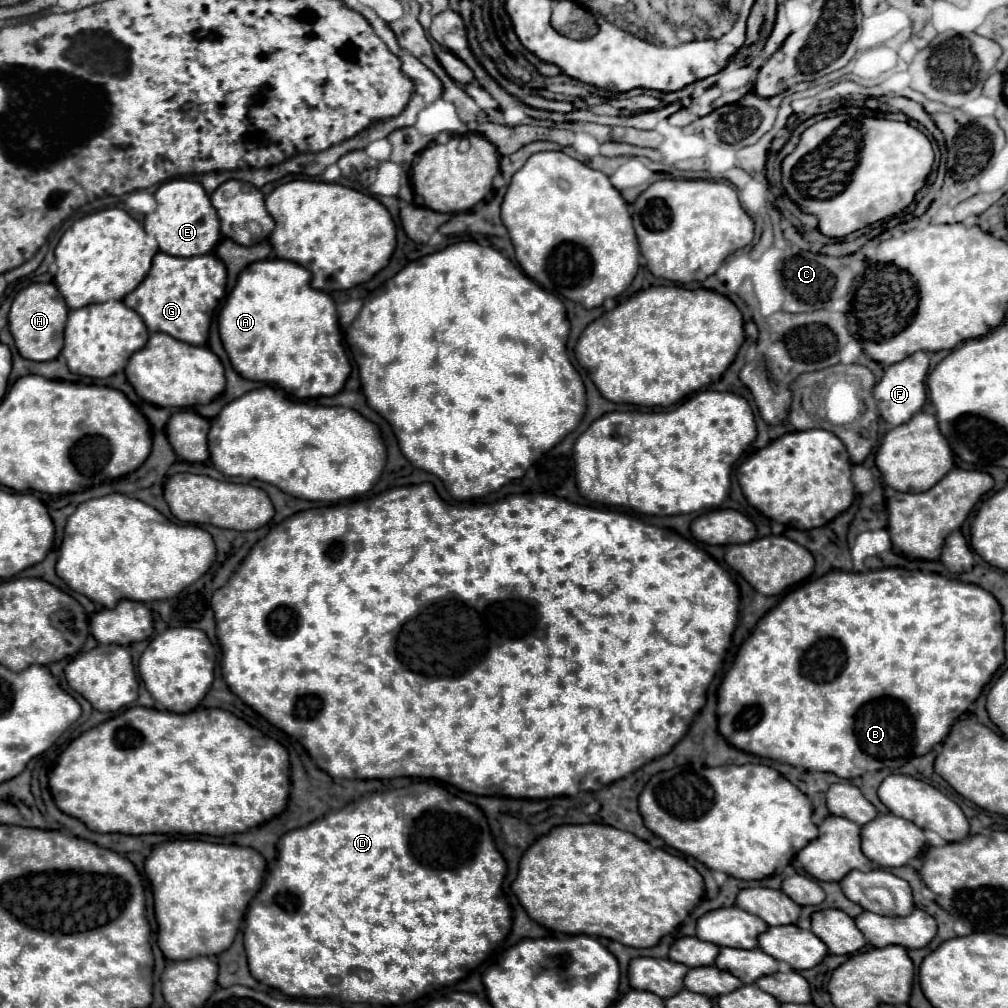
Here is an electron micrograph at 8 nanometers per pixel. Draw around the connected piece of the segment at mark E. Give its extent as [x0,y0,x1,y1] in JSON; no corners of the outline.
[145,179,221,257]

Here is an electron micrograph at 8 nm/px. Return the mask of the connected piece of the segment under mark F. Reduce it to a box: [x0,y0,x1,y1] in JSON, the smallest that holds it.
[873,351,929,425]

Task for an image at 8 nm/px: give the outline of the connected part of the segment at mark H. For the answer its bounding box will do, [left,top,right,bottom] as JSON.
[9,283,69,361]

